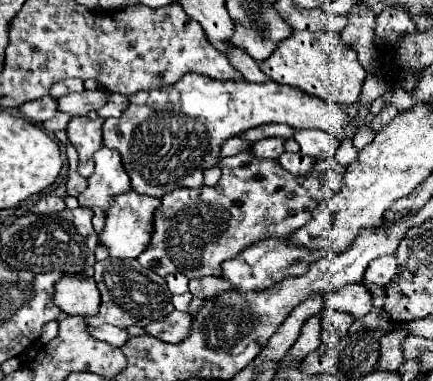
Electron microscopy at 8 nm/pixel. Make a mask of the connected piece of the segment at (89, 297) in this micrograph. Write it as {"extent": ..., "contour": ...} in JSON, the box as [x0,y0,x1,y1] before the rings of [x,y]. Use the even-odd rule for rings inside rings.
{"extent":[53,276,99,318],"contour":[[[63,276],[63,280],[55,284],[53,302],[67,316],[87,318],[99,314],[99,292],[91,278],[75,280],[71,276]]]}

